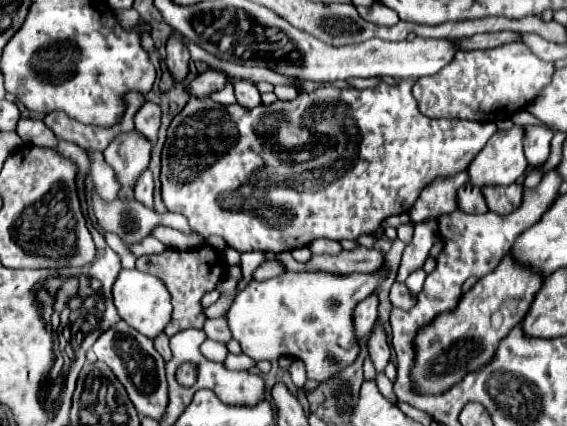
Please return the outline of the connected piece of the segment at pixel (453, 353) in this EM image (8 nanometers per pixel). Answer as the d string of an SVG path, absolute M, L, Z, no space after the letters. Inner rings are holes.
M505 256L491 274L483 276L467 294L461 296L457 308L453 308L451 312L441 312L431 324L427 324L427 328L419 330L419 336L415 336L415 364L411 368L413 388L417 392L431 392L431 394L447 392L447 388L459 384L459 380L463 380L467 372L477 372L483 364L487 364L487 360L491 360L491 356L495 354L499 340L503 340L503 336L507 336L507 332L513 326L517 326L527 314L529 304L533 302L533 296L539 290L539 286L541 286L541 276L531 274L529 270L517 266L511 260L511 256Z

